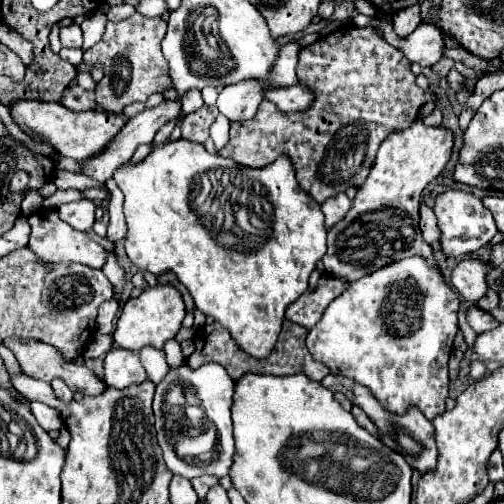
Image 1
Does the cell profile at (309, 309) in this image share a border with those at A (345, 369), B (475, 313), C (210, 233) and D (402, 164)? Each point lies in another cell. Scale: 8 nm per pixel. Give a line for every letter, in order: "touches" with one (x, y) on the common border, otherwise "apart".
A: touches (330, 303)
B: apart
C: touches (295, 301)
D: touches (337, 277)

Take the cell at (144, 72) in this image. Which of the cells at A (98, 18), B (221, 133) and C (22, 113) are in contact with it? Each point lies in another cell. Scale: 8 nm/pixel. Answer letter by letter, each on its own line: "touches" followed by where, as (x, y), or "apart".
A: touches (101, 37)
B: apart
C: touches (111, 111)

